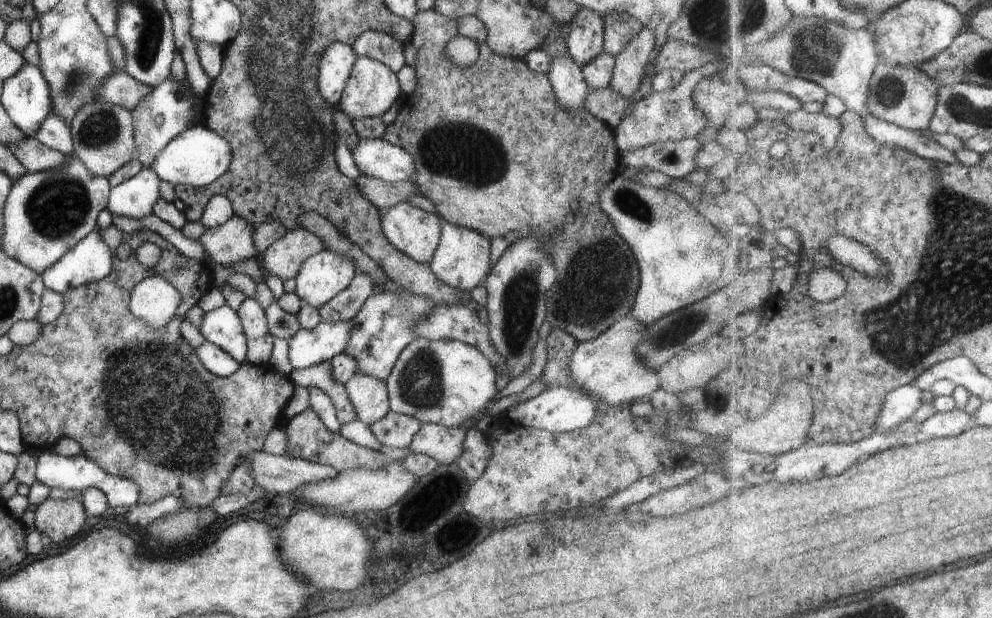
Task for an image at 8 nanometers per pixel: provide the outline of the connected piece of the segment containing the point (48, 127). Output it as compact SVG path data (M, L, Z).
M47 115L31 138L43 146L52 148L64 155L72 154L69 126L55 115Z

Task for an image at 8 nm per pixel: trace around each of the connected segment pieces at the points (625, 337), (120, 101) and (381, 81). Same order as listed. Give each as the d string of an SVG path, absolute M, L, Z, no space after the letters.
M630 313L611 324L595 338L580 341L568 362L570 379L595 399L608 405L631 404L630 401L635 398L649 396L658 388L658 371L646 367L635 352L638 342L644 338L644 326L647 325L636 321Z
M123 70L110 74L101 85L98 86L94 95L97 99L112 105L119 105L131 112L138 102L145 98L152 87L132 79Z
M357 57L351 65L341 98L335 108L343 112L350 121L355 121L382 114L391 104L399 102L400 97L399 83L392 70L375 59Z

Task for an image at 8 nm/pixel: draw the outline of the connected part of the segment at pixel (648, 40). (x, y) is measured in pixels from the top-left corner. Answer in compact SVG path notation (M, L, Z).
M649 27L639 32L614 56L612 75L608 86L620 97L631 96L639 86L642 71L653 50L653 33Z

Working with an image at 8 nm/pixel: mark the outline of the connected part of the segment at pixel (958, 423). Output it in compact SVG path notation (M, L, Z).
M957 408L952 411L938 411L925 420L923 432L933 438L943 436L959 436L961 432L967 432L975 426L973 416Z

